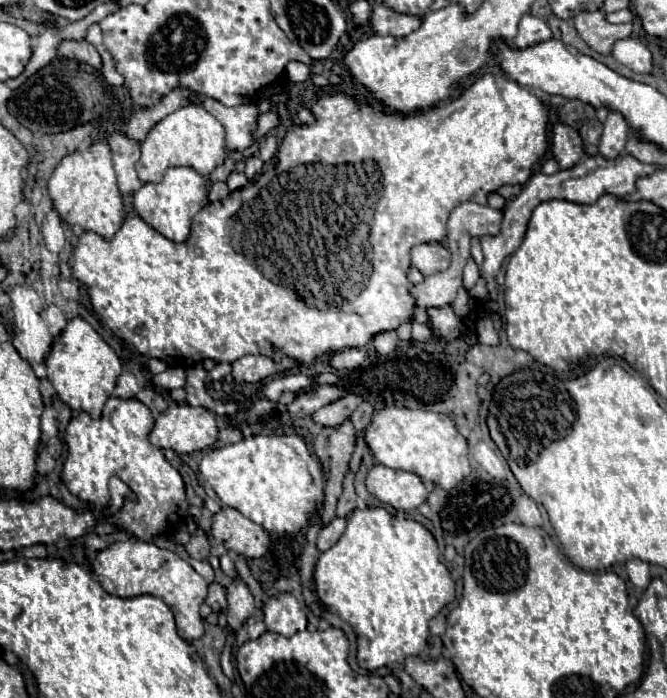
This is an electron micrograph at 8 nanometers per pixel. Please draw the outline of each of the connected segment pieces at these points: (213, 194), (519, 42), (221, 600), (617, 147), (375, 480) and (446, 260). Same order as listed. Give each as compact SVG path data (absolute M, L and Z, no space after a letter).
M213 183L211 191L209 191L209 201L221 201L229 195L229 187L227 183Z
M523 15L519 21L517 37L513 39L513 43L509 47L511 49L525 49L525 47L537 45L547 39L551 39L551 29L547 27L547 23L543 23L541 19L533 17L533 15Z
M213 581L213 583L211 583L207 603L211 605L211 609L213 609L213 611L221 611L221 609L225 609L225 607L227 607L227 597L225 597L225 591L223 591L223 587L221 587L217 581Z
M609 111L607 121L603 123L603 133L601 133L601 143L599 143L599 153L605 159L615 159L621 155L625 143L629 137L629 125L625 117L617 111Z
M375 465L369 471L367 491L397 511L411 511L427 499L427 489L415 473L395 471L385 465Z
M439 243L415 245L411 249L411 265L417 267L425 277L445 271L449 267L449 263L451 263L451 253Z

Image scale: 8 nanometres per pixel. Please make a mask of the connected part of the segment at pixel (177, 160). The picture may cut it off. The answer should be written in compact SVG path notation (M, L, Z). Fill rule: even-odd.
M185 105L161 119L141 143L141 159L137 163L137 173L143 183L159 183L169 167L191 167L199 175L207 177L215 167L223 165L229 157L225 145L223 125L199 105Z

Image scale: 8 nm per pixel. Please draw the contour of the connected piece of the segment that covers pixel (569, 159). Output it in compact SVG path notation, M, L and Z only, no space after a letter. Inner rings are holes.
M555 125L553 137L551 137L551 151L555 161L561 169L571 169L575 163L579 163L583 149L581 149L581 137L575 129L567 125Z

